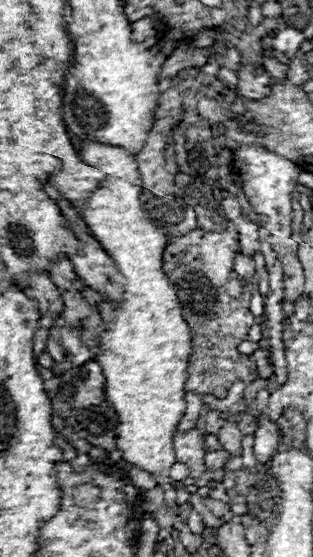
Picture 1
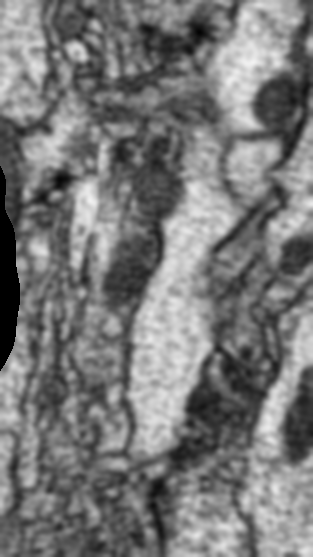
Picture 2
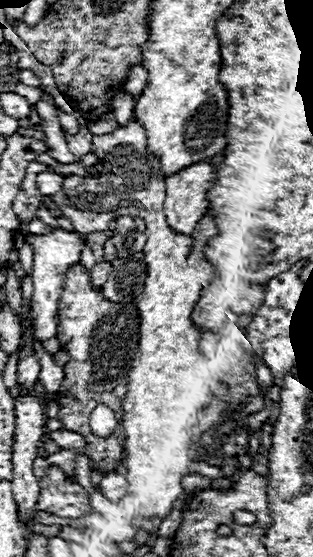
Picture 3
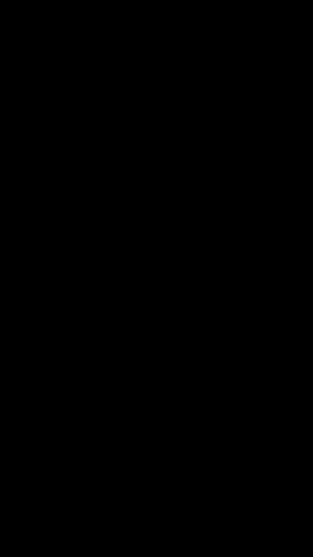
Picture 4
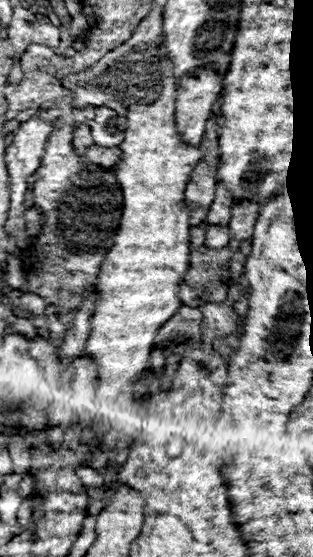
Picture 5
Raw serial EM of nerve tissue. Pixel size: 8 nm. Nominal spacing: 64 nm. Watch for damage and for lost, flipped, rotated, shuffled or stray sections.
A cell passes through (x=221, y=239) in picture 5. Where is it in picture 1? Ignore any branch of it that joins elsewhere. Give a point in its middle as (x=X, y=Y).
(x=75, y=309)

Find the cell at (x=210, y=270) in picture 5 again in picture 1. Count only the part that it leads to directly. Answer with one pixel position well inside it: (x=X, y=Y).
(x=64, y=347)

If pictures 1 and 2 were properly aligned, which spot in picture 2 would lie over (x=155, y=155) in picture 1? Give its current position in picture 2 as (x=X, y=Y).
(x=202, y=144)

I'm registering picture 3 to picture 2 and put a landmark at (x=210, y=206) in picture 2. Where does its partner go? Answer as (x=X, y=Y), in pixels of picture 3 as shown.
(x=176, y=275)

